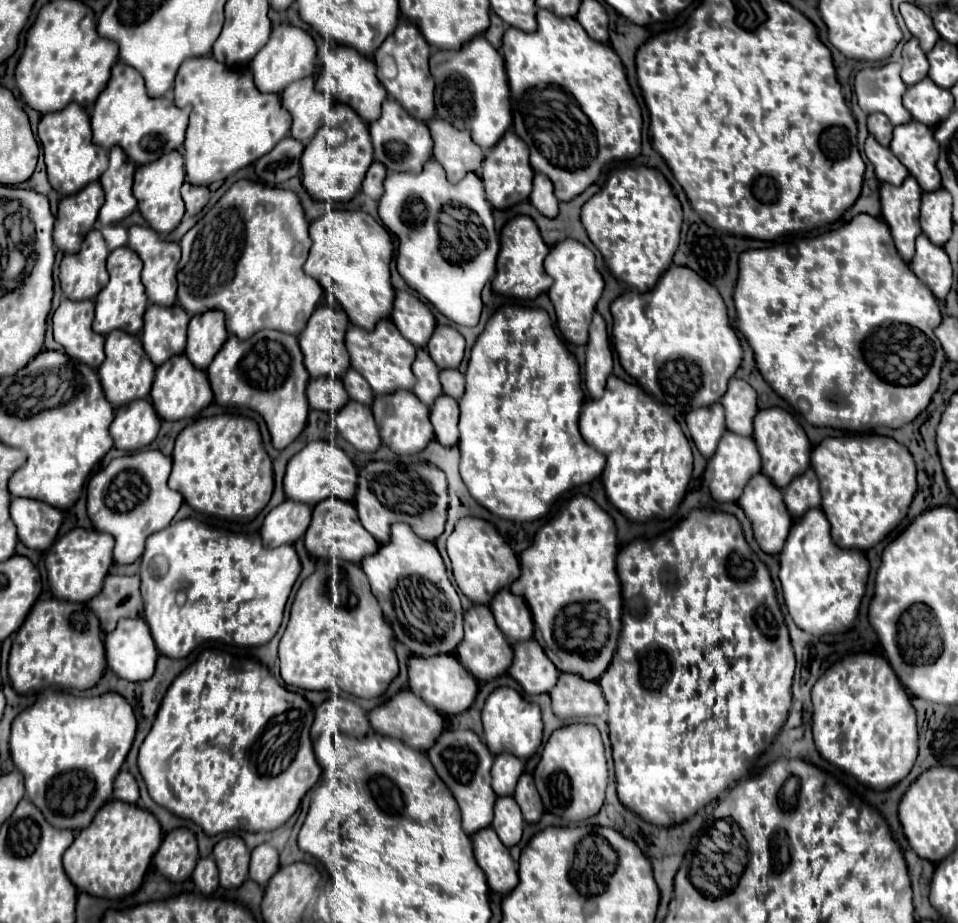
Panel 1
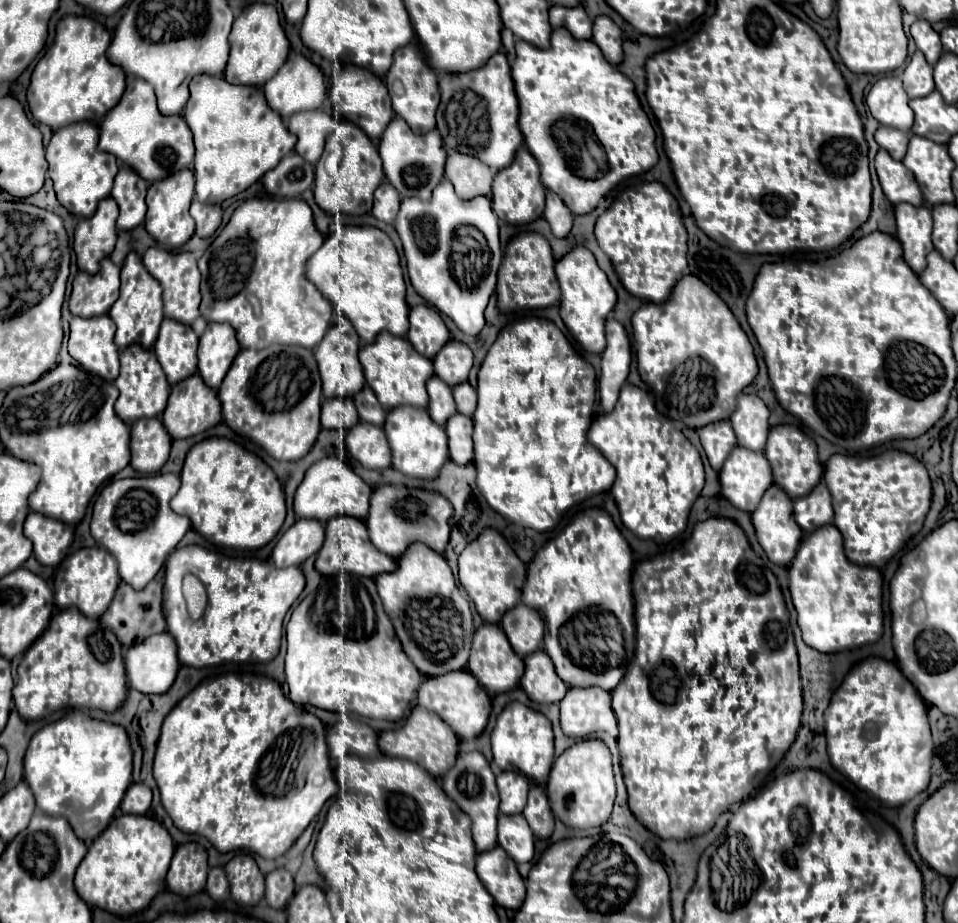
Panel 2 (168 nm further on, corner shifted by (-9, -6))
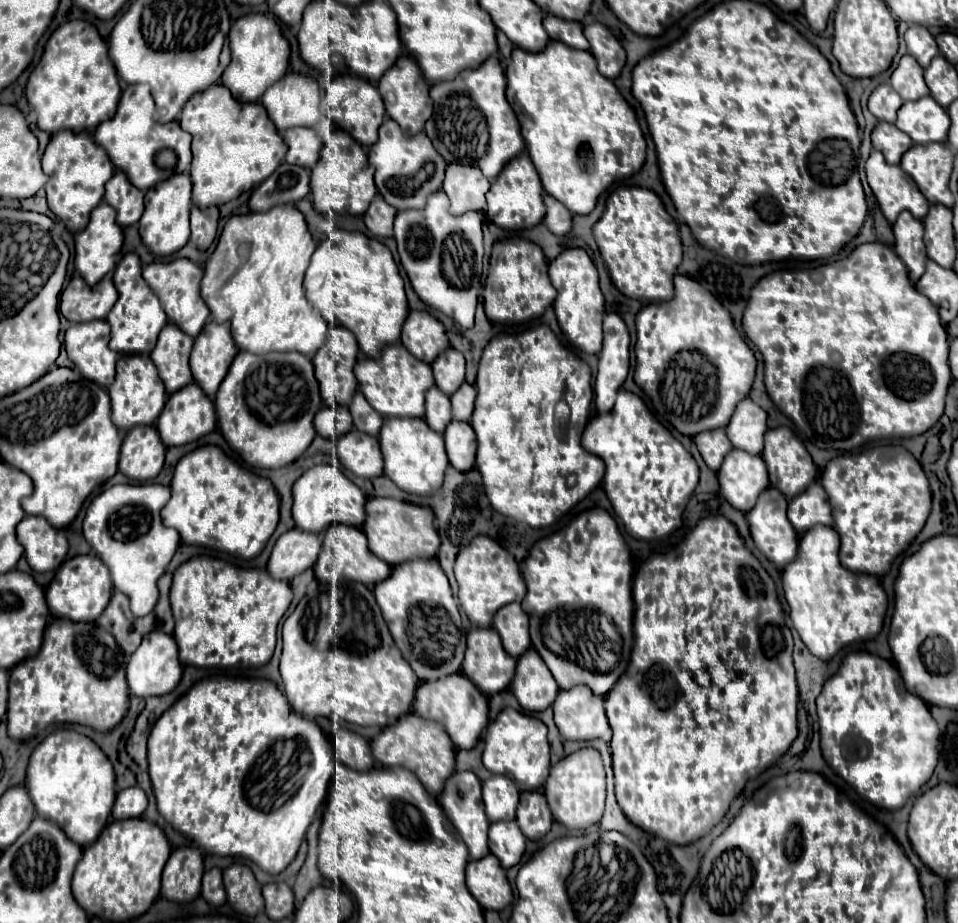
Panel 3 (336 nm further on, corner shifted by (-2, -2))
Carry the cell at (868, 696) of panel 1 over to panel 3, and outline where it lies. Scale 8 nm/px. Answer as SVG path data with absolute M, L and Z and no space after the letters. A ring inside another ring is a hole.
M866 651L846 655L836 675L824 683L816 705L826 763L874 805L890 811L900 809L906 799L930 779L938 763L938 725L932 719L928 705L904 687L900 671L894 669L890 661Z

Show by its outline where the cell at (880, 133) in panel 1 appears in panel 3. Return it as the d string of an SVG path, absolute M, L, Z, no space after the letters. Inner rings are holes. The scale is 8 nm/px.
M878 123L872 131L872 145L888 163L900 163L902 153L912 147L912 139L892 123Z

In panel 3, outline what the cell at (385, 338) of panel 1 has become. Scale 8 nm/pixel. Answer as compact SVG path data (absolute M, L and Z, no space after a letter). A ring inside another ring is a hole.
M392 343L380 351L380 357L368 359L362 357L356 363L356 379L360 391L368 403L382 417L422 417L424 415L424 393L434 385L432 367L414 355L408 355L408 349L402 343Z

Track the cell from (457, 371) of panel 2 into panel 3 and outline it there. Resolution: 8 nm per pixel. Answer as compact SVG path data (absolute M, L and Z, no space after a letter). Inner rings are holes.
M454 347L444 349L432 363L436 385L446 395L452 395L464 383L464 369L466 369L464 355Z

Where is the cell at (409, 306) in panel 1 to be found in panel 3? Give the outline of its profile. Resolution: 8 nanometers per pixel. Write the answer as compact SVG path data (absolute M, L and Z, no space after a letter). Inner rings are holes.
M410 311L402 327L402 345L424 363L432 363L448 347L444 325L426 311Z

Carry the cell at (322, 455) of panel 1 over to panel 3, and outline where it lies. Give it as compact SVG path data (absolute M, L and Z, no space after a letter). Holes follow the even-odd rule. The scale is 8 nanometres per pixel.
M314 465L300 475L294 483L294 503L292 503L292 517L296 527L312 533L322 533L330 523L346 523L360 527L364 523L364 493L338 469L332 465Z

